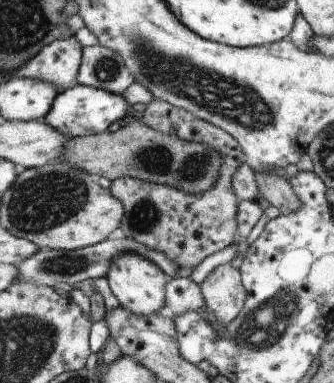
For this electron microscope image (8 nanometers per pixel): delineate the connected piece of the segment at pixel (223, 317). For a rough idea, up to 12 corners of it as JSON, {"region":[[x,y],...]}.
{"region":[[230,262],[214,268],[201,289],[222,326],[245,308],[242,271]]}

